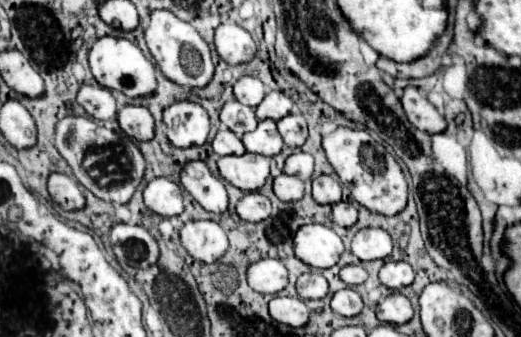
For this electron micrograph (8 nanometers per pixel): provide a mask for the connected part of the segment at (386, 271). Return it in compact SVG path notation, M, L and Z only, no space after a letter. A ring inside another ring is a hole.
M386 261L380 269L380 281L390 289L402 289L414 281L414 271L406 261Z

